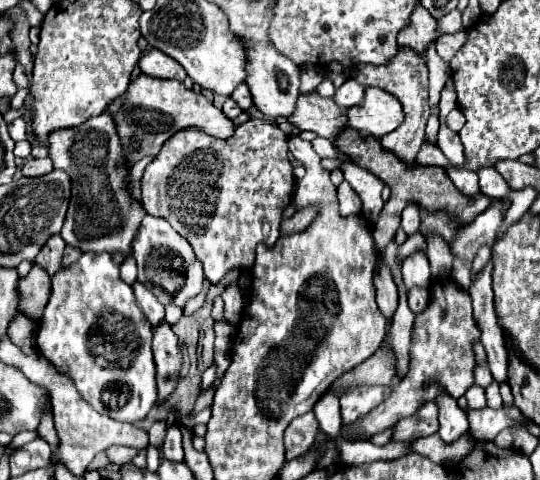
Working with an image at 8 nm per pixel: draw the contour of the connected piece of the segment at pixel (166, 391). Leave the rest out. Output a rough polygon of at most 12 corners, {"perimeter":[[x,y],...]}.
{"perimeter":[[169,322],[153,328],[159,400],[177,386],[181,350]]}

